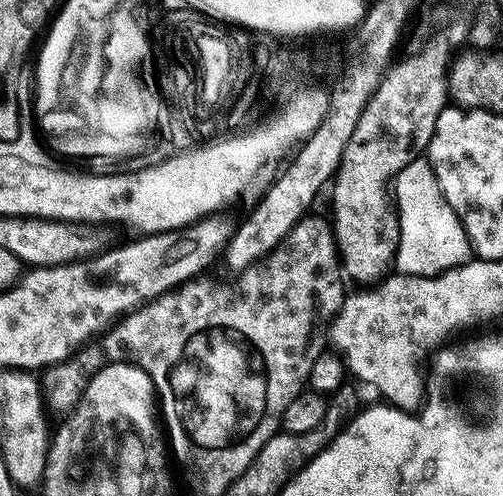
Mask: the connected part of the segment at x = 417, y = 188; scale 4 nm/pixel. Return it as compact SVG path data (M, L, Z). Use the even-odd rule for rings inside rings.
M429 160L410 161L408 167L398 172L392 182L392 196L400 223L397 272L428 277L471 260L472 250L468 235L456 211L448 207L448 199L444 199L444 191L440 191L440 183Z

